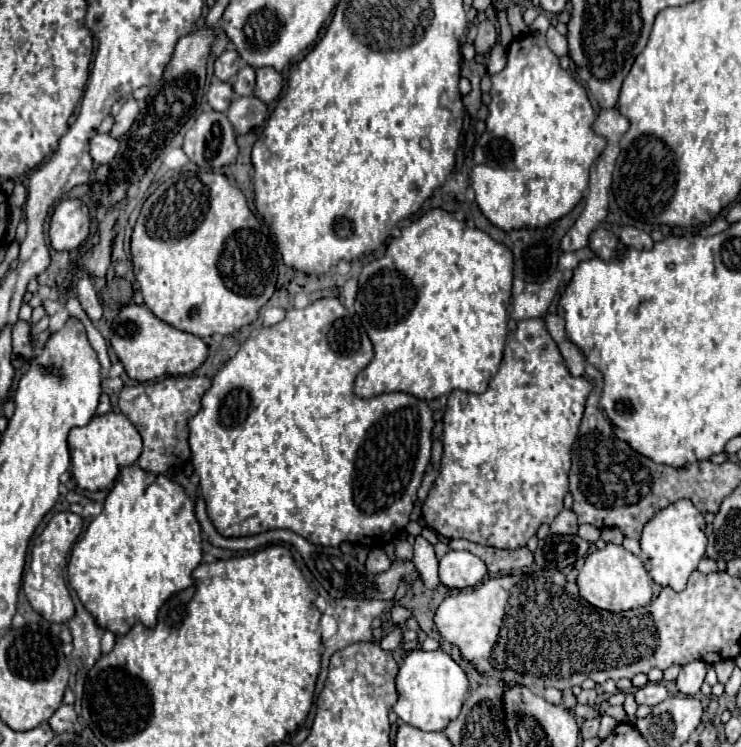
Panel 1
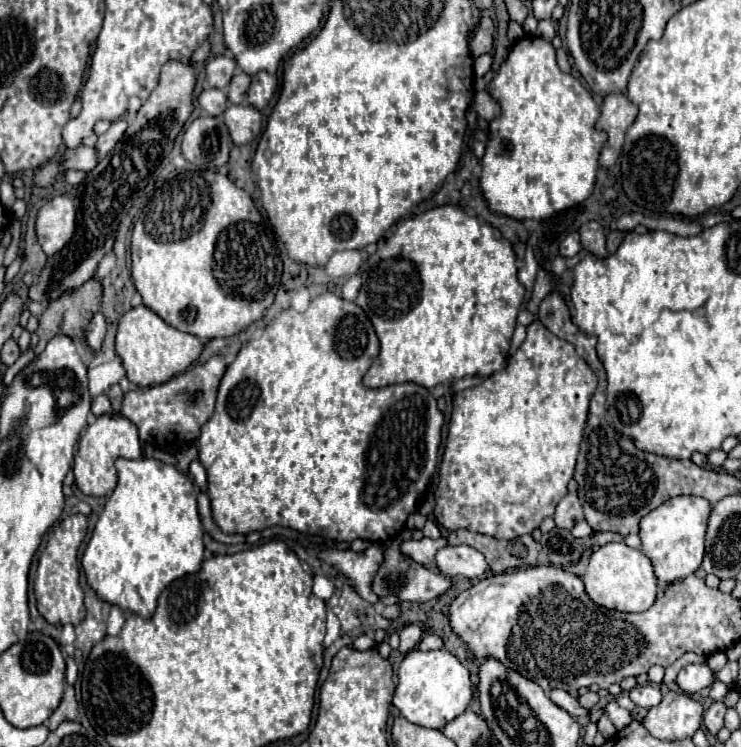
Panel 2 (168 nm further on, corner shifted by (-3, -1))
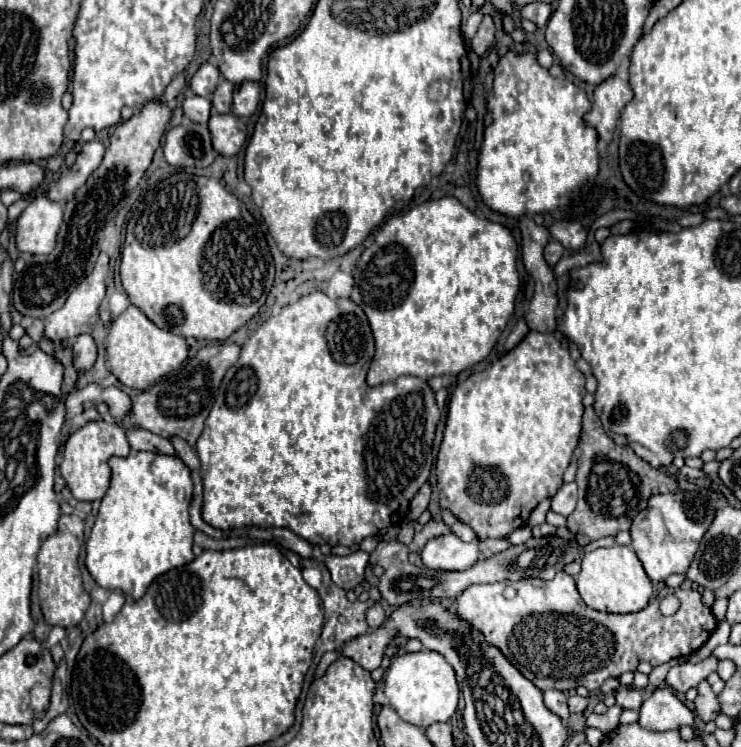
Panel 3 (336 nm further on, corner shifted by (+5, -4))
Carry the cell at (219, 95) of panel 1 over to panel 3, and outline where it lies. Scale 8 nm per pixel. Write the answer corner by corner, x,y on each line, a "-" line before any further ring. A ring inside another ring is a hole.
189,94
183,102
183,112
189,120
197,122
197,124
207,124
209,116
211,116
211,100
197,96
197,94

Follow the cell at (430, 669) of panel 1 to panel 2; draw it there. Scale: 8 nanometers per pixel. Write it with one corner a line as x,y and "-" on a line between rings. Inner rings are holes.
445,649
437,651
409,651
397,671
397,689
393,695
393,705
399,713
421,727
443,729
449,721
459,717
471,703
471,679
469,671
457,661
457,657

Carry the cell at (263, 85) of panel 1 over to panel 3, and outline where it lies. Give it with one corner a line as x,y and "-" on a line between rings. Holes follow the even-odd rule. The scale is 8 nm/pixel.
241,82
233,92
233,114
241,118
251,116
259,106
259,94
259,82

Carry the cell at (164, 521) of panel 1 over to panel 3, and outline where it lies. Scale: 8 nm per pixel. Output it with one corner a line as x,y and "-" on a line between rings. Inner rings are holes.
137,452
127,458
113,456
109,460
111,466
111,486
101,500
99,514
91,528
87,540
87,556
85,566
93,580
107,590
123,592
131,600
139,600
149,584
169,572
171,568
179,568
191,562
193,556
193,526
189,522
189,502
193,494
193,482
189,468
175,456
161,456
153,452

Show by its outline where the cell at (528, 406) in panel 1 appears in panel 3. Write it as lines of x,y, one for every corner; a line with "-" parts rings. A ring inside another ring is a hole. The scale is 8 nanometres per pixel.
533,330
513,350
509,350
503,358
499,358
499,362
491,364
483,372
471,374
465,382
461,382
453,390
451,400
449,400
447,424
445,424
443,442
441,442
441,448
439,448
439,454
437,454
437,464
435,464
437,490
439,490
439,508
441,510
451,510
457,516
457,520
461,520
463,524
469,524
475,530
479,540
485,540
485,538
507,538
513,530
525,526
531,510
541,500
551,498
563,486
563,472
567,470
567,466
571,462
573,450
575,450
579,434
581,434
583,396
585,396
585,376
577,370
575,360
569,356
569,350
553,334
541,334
541,332
533,332

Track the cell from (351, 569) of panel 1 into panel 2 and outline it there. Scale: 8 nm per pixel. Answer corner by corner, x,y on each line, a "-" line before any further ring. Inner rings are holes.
401,537
393,539
387,543
385,547
385,559
383,559
383,565
381,569
377,571
375,575
375,581
373,581
373,591
383,597
383,595
395,595
399,597
399,601
417,601
417,603
425,603
425,601
431,601
431,599
437,599
439,595
443,595
447,589
451,589
453,585
453,579
439,573
439,571
433,571
433,569
427,569
425,565
419,565
415,563
411,557
403,555
399,551
399,545
401,545

